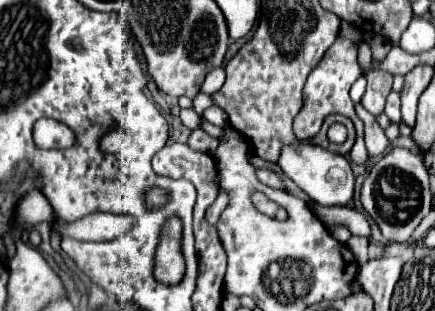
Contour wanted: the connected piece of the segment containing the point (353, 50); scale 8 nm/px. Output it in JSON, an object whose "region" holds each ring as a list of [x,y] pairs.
{"region":[[[337,37],[337,41],[327,49],[327,53],[319,61],[319,65],[311,71],[311,75],[309,75],[309,79],[305,83],[305,89],[303,89],[305,107],[295,117],[293,131],[295,131],[297,139],[305,141],[305,139],[311,139],[311,137],[315,137],[319,133],[319,127],[321,127],[321,121],[325,119],[325,115],[329,115],[329,113],[347,115],[355,123],[355,129],[357,129],[357,141],[355,141],[353,149],[351,149],[349,157],[351,157],[353,163],[363,165],[367,161],[367,157],[369,157],[367,149],[365,149],[365,141],[363,141],[363,121],[357,117],[357,113],[353,109],[353,101],[349,97],[349,89],[357,81],[357,77],[361,77],[361,69],[359,69],[359,63],[357,63],[357,47],[349,39]]]}

